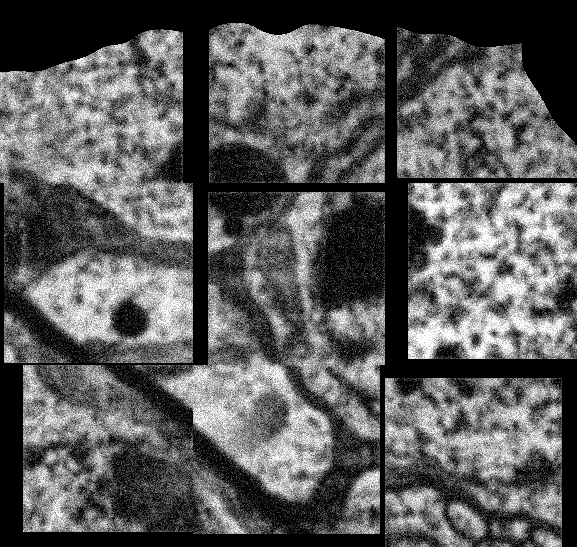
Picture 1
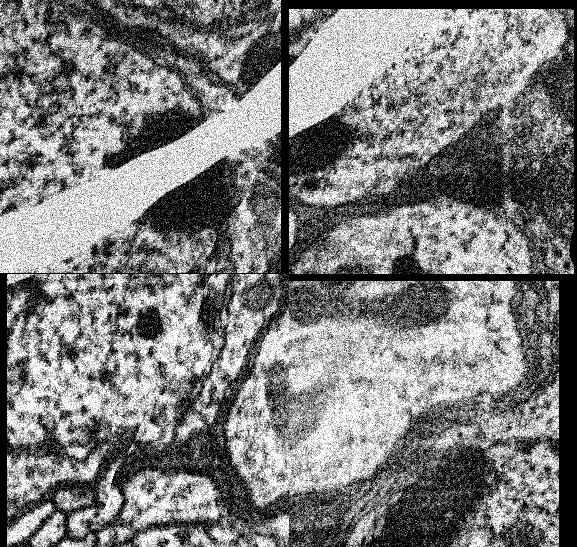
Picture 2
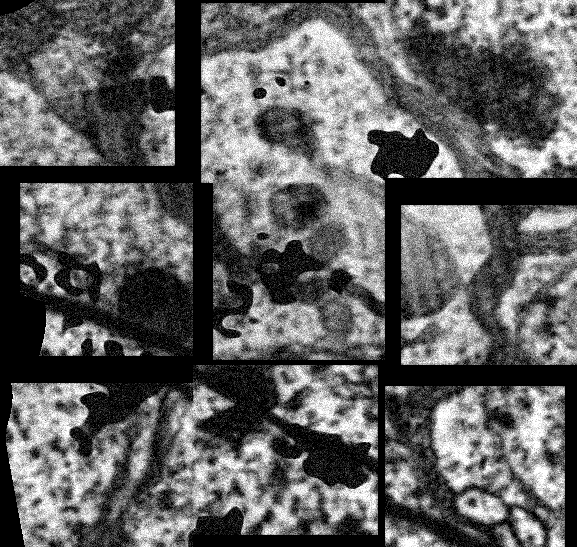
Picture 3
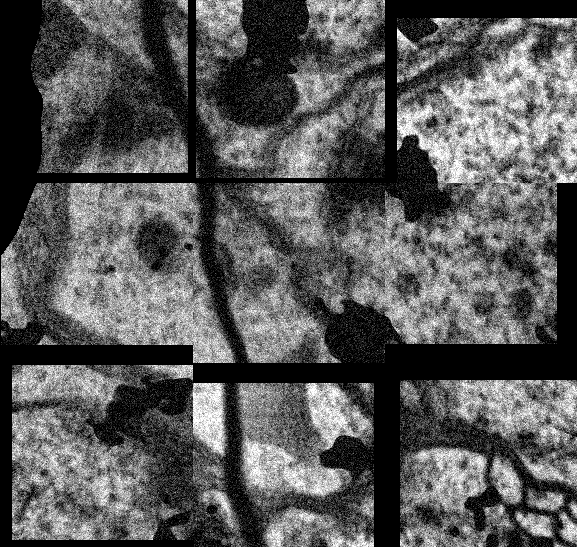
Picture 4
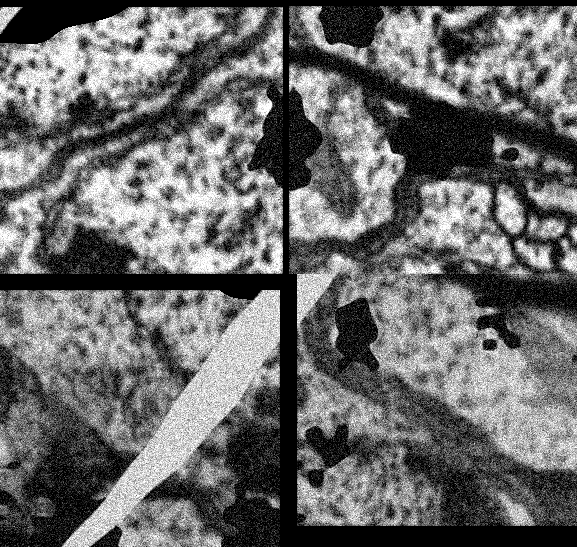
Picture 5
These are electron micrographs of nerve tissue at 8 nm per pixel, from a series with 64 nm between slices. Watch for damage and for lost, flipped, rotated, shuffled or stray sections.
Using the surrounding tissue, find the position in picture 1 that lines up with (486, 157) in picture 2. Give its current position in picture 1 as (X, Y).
(42, 209)

